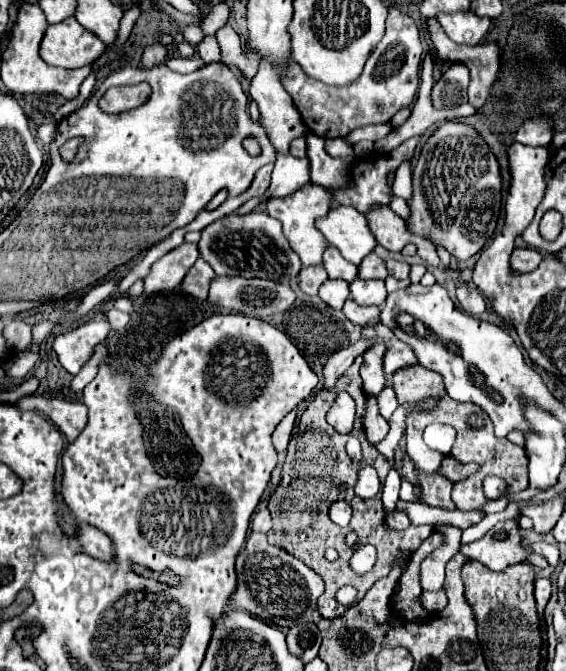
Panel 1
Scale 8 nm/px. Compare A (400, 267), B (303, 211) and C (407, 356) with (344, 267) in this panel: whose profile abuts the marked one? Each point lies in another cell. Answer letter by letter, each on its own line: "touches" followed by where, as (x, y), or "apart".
A: apart
B: touches (323, 254)
C: apart

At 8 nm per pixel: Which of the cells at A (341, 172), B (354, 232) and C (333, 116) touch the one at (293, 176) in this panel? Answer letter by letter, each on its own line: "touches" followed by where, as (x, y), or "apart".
A: touches (309, 168)
B: apart
C: apart

